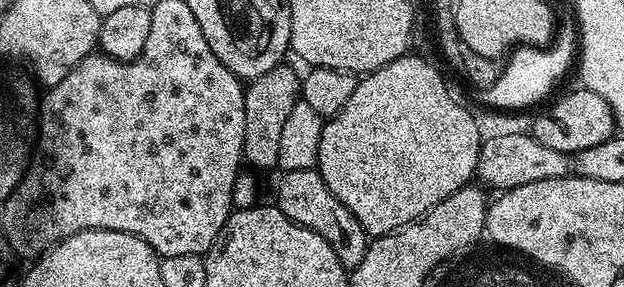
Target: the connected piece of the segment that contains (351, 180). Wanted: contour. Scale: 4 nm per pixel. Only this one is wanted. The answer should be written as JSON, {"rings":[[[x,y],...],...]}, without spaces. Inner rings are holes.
{"rings":[[[408,53],[401,59],[394,59],[389,65],[364,74],[355,84],[353,97],[349,97],[349,101],[345,101],[343,108],[324,122],[317,170],[325,181],[325,185],[329,185],[333,197],[337,197],[337,201],[341,201],[341,205],[345,205],[345,209],[349,209],[349,213],[357,217],[360,225],[367,230],[368,236],[378,237],[387,235],[390,231],[398,231],[400,227],[409,225],[414,219],[421,218],[445,197],[449,197],[454,191],[464,186],[470,180],[467,178],[476,174],[480,146],[479,127],[475,124],[474,117],[451,96],[446,81],[425,60],[418,59],[415,53]]]}

